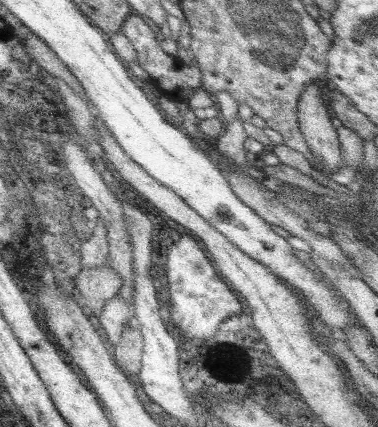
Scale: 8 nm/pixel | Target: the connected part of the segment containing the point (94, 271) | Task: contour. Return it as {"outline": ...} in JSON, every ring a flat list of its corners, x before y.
{"outline":[[109,265,96,268,81,268,76,277,76,289,98,317,104,305,122,290,121,276]]}

